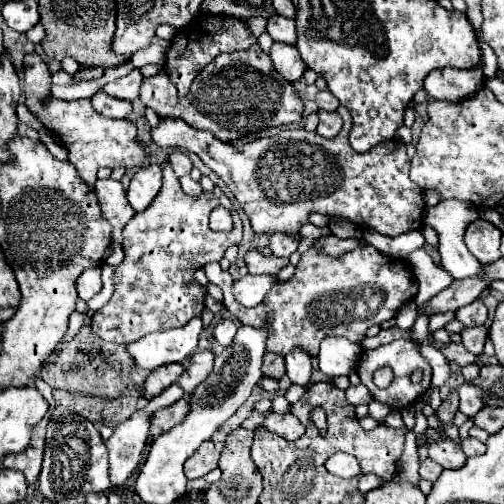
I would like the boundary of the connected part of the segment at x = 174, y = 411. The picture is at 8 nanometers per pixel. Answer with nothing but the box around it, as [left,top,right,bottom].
[152,397,190,431]

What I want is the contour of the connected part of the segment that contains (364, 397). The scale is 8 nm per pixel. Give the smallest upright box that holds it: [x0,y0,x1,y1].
[346,383,372,405]

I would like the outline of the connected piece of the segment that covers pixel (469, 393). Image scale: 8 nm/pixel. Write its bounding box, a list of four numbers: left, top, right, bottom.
[458,385,484,417]

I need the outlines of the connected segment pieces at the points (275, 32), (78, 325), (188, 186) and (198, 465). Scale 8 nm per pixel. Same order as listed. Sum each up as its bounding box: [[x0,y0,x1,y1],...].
[[266,15,298,45],[62,311,86,343],[180,175,202,197],[184,441,224,479]]

